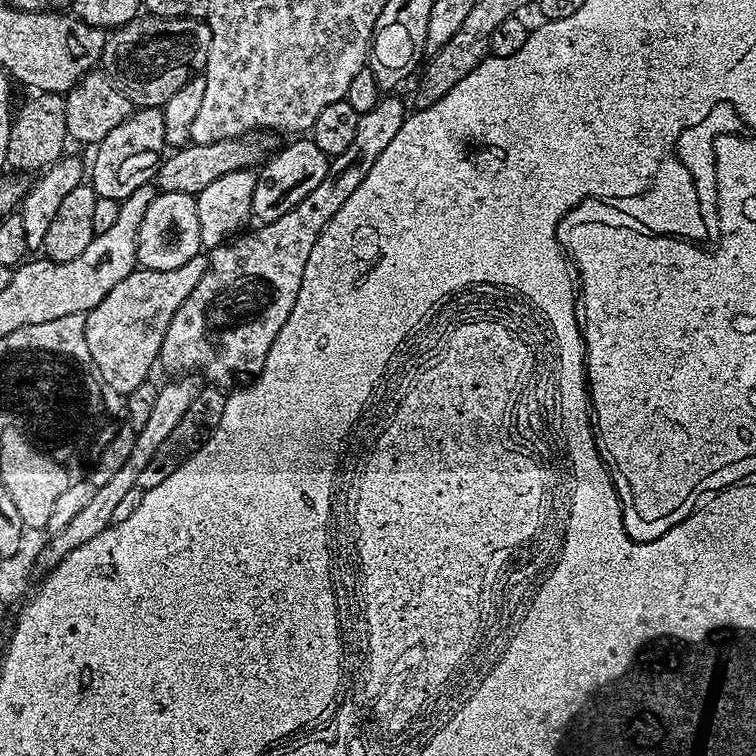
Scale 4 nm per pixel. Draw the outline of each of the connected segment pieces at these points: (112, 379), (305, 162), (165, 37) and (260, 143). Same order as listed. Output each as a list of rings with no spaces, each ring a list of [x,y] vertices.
[[[207,255],[190,258],[186,266],[174,270],[150,270],[137,267],[98,306],[86,313],[85,336],[92,359],[91,367],[104,379],[103,387],[126,398],[138,386],[149,379],[152,367],[157,367],[162,350],[162,338],[166,338],[166,326],[170,318],[178,314],[178,306],[190,298],[190,290],[198,286],[202,274],[208,269]]]
[[[311,138],[293,140],[296,141],[285,148],[283,145],[259,169],[253,192],[252,216],[260,224],[274,222],[274,218],[282,218],[286,210],[294,210],[294,206],[298,206],[298,202],[302,202],[302,198],[310,194],[310,190],[315,190],[318,182],[322,182],[322,178],[326,178],[328,173],[330,157],[322,154],[322,150],[318,150],[318,146]]]
[[[141,14],[136,19],[131,20],[129,24],[123,24],[121,28],[108,32],[108,40],[104,44],[104,52],[100,56],[100,64],[102,71],[112,85],[118,90],[122,90],[122,94],[126,94],[128,101],[136,108],[158,108],[163,109],[166,102],[170,102],[170,98],[174,98],[174,94],[178,94],[178,90],[182,90],[182,86],[186,86],[186,82],[190,82],[192,76],[199,76],[204,71],[208,55],[210,54],[210,26],[204,20],[187,20],[186,18],[158,18],[157,16],[149,16]]]
[[[267,130],[249,132],[246,136],[239,136],[222,142],[210,144],[187,143],[182,148],[169,151],[156,169],[154,184],[160,192],[174,194],[190,194],[197,197],[199,193],[217,181],[224,174],[231,171],[246,171],[263,165],[270,154],[278,148],[277,137]]]

